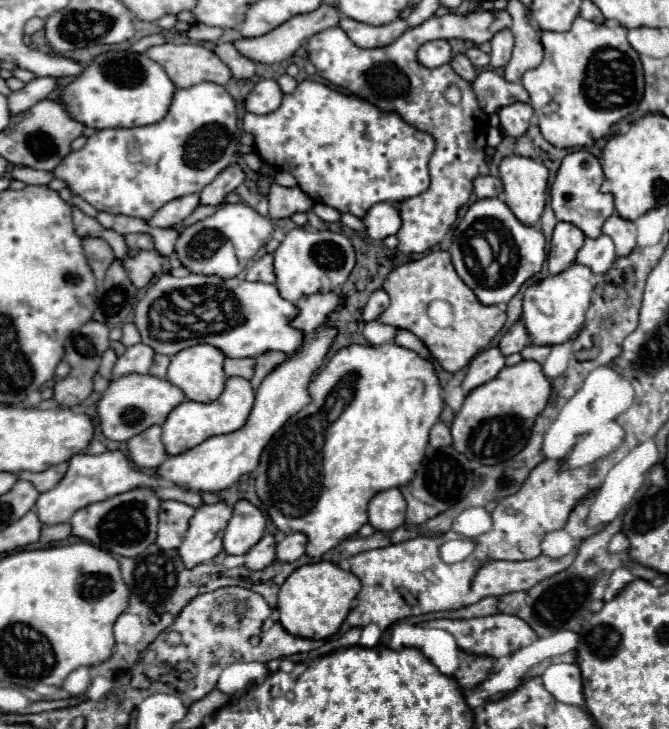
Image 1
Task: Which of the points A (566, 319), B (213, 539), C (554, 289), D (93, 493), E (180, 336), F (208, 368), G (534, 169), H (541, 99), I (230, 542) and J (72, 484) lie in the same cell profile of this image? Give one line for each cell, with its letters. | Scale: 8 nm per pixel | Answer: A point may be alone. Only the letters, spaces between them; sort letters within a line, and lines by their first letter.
A C
B
D J
E
F
G
H
I

